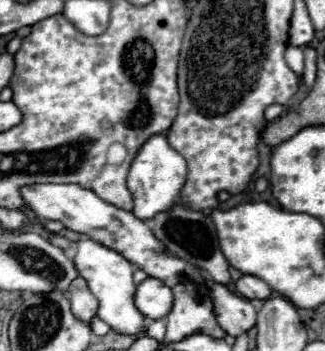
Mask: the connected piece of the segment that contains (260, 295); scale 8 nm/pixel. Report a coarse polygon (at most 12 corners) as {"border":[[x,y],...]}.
{"border":[[255,275],[235,283],[247,299],[269,299],[273,289]]}

